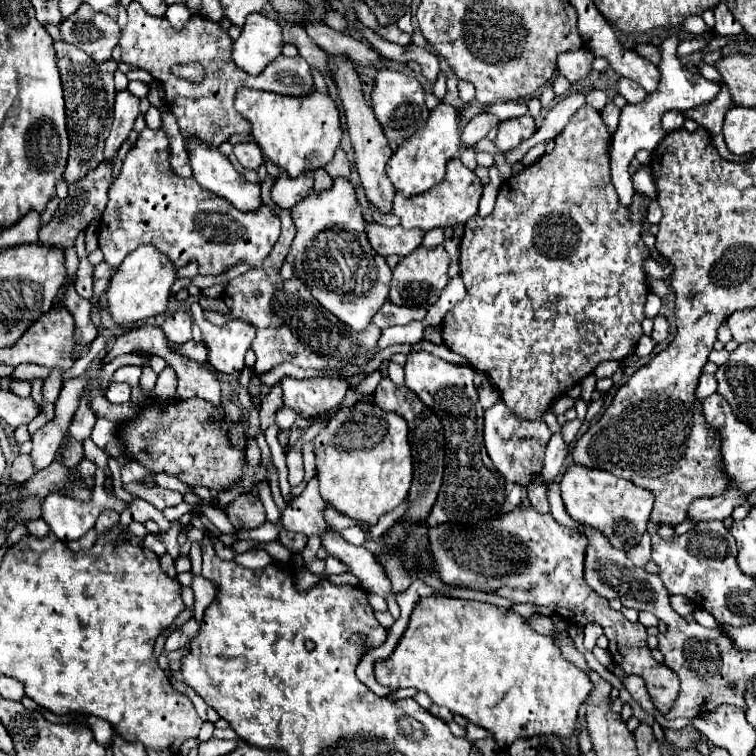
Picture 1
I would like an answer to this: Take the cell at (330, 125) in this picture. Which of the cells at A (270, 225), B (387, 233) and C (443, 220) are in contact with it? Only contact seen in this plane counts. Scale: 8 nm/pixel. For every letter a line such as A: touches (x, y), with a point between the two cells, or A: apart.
A: apart
B: apart
C: apart

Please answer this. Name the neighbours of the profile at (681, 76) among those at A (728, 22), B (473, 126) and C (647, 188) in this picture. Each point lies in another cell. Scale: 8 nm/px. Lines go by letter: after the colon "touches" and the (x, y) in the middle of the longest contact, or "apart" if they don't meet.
A: apart
B: apart
C: touches (631, 181)

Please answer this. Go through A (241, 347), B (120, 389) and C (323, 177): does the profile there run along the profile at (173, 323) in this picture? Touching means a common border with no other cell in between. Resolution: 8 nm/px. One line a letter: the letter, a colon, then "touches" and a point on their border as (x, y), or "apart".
A: touches (191, 315)
B: apart
C: apart

